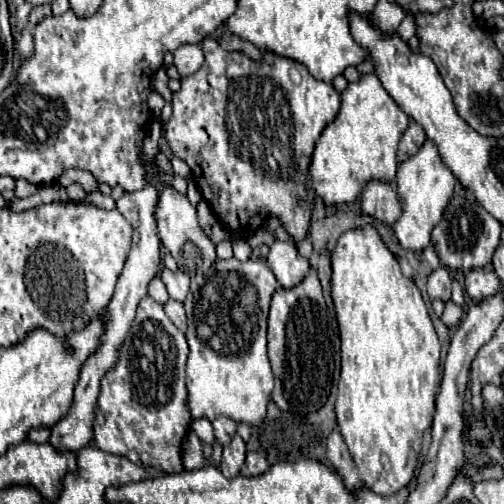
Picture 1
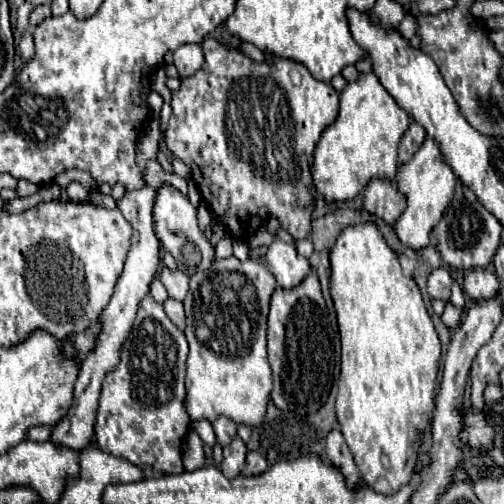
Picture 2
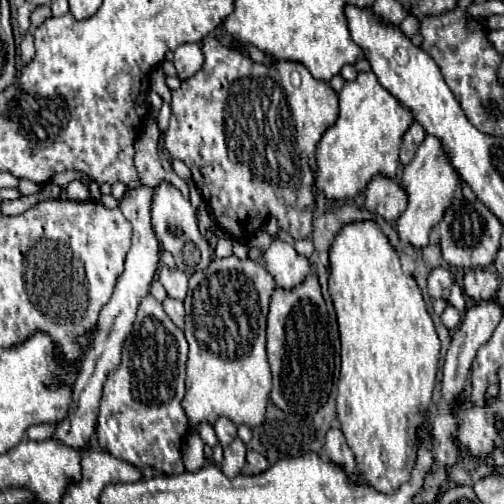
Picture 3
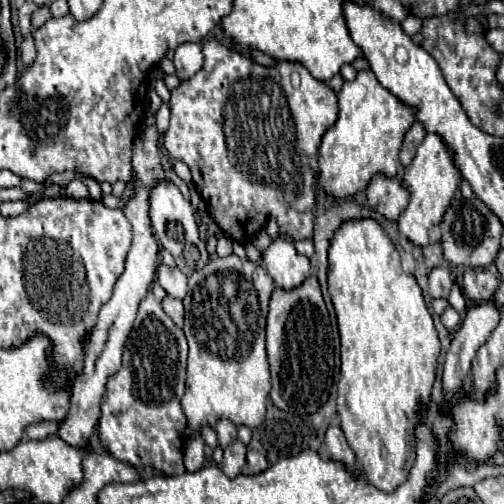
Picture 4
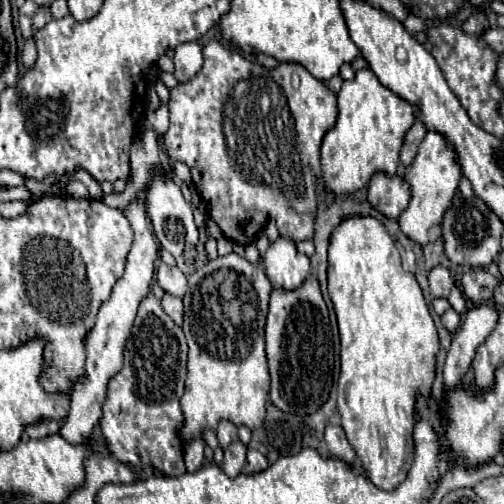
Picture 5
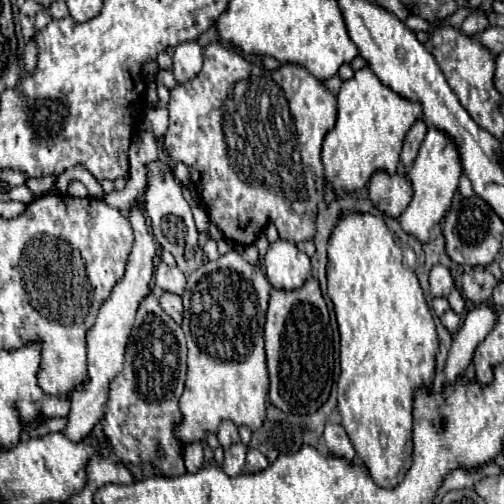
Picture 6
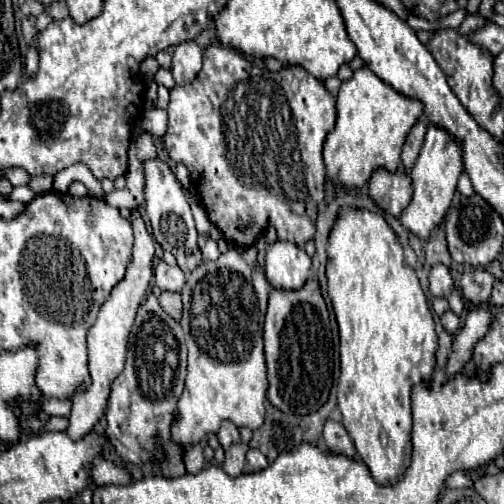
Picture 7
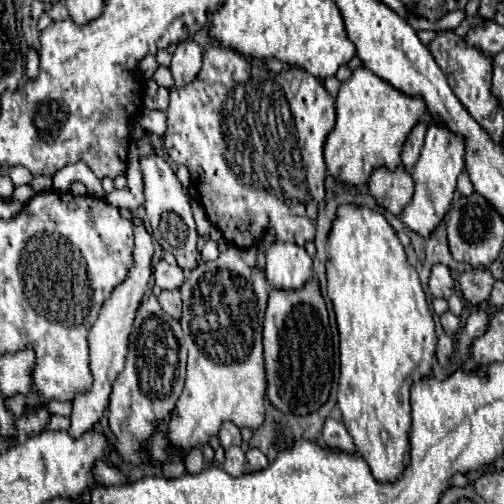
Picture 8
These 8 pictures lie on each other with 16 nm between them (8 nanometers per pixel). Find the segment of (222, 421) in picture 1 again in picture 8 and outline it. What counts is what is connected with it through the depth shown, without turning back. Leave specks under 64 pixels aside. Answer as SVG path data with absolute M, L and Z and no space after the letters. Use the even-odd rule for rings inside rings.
M224 422L224 424L222 424L218 438L220 438L220 444L222 444L222 448L224 448L224 450L228 450L232 444L236 444L236 446L240 446L240 444L242 444L240 428L238 428L238 426L234 426L232 422Z

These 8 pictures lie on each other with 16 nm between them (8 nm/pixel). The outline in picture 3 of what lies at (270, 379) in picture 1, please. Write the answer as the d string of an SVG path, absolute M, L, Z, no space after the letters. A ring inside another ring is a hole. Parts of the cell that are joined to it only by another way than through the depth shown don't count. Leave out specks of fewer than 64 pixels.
M234 254L228 258L214 258L204 272L190 276L188 294L184 298L186 326L184 334L190 346L188 352L188 376L184 412L188 416L188 432L194 432L198 424L214 424L220 416L226 416L234 424L246 424L256 428L264 422L266 402L272 390L270 364L266 358L266 316L268 302L276 284L268 270L252 260L240 260Z

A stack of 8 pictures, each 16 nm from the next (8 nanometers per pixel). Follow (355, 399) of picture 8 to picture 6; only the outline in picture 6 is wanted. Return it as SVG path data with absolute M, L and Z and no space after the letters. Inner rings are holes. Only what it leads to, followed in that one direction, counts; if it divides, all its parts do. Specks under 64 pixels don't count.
M342 212L338 224L334 226L334 230L330 234L326 274L328 274L328 296L334 304L334 312L336 312L336 320L338 320L338 328L340 328L340 366L342 366L342 372L340 372L340 380L338 380L338 410L342 414L342 426L346 428L360 460L364 460L364 464L368 464L368 472L372 472L372 480L376 480L376 484L396 484L396 480L400 480L400 476L404 476L404 472L408 470L408 464L412 464L412 388L416 388L416 384L424 384L424 380L434 378L436 352L438 352L438 336L436 336L434 320L432 320L432 314L428 310L428 304L426 304L426 298L422 294L422 288L418 284L416 274L412 270L406 270L402 264L402 248L400 248L396 236L390 232L386 222L376 214Z

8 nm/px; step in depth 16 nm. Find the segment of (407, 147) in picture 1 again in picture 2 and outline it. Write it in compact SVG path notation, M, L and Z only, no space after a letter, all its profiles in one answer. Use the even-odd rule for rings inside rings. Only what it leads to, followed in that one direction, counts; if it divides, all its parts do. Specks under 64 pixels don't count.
M412 122L410 128L406 130L406 134L402 136L402 142L400 142L400 152L398 152L400 164L408 162L416 154L416 148L420 148L420 144L424 142L424 136L426 136L424 128L418 122Z

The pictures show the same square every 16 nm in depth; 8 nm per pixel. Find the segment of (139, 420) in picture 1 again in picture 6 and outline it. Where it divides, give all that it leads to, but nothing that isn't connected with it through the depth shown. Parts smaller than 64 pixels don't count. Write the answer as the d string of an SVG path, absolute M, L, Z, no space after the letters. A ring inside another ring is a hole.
M144 300L138 308L136 322L132 326L132 334L126 346L126 362L124 370L112 380L110 384L110 396L104 408L104 436L110 442L114 454L124 464L154 464L160 468L164 476L182 476L186 474L184 460L182 460L182 448L180 442L172 436L174 424L180 420L178 412L178 400L184 390L186 380L186 340L182 328L166 314L162 314L162 308L156 300Z

